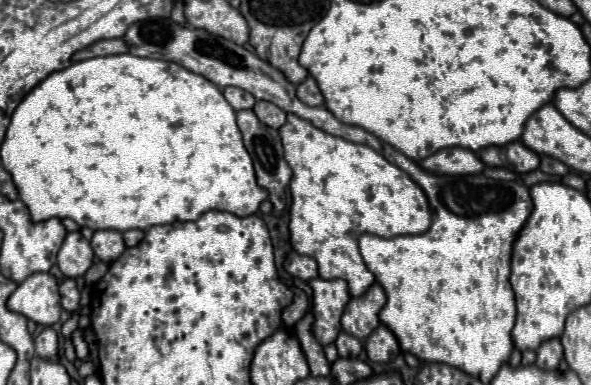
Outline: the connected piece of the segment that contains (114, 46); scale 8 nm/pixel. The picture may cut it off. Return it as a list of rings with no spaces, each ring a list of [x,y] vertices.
[[[100,40],[96,44],[92,44],[86,50],[80,50],[74,54],[74,62],[86,60],[86,58],[94,58],[94,56],[110,56],[110,54],[124,54],[128,52],[128,46],[124,40]]]

